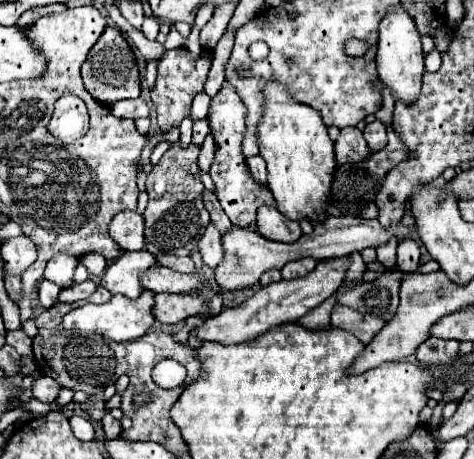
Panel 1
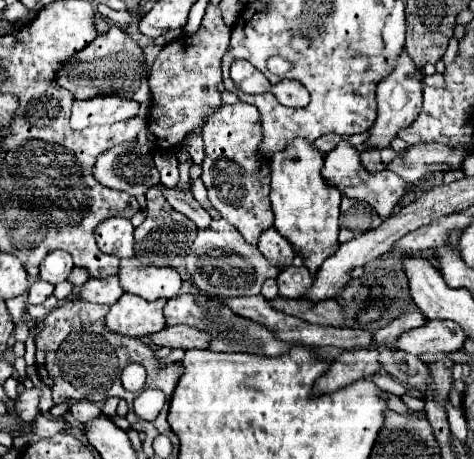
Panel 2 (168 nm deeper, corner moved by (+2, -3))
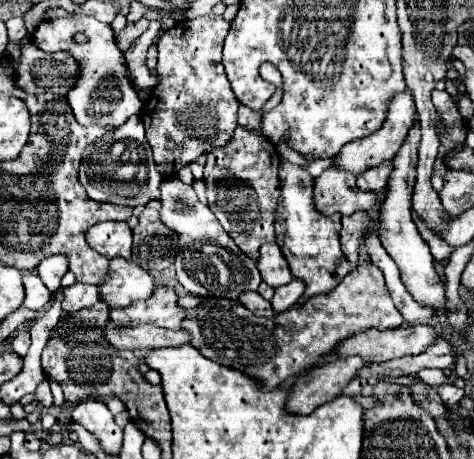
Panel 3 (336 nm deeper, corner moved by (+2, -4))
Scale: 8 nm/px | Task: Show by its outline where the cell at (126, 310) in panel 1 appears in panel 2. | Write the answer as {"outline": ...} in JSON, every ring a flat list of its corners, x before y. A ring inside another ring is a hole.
{"outline":[[124,294,116,304,110,306,104,324,120,336,144,338,166,328,162,314,164,304,166,304,164,298,150,302,134,294]]}

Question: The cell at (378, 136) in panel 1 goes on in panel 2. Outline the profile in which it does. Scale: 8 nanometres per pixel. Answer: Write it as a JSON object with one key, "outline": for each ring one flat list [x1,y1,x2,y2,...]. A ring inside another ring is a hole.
{"outline":[[368,146,366,150,362,150,360,160,366,166,366,170,372,172,380,172,386,168,386,162,390,162,390,158,394,158,394,150,390,146,386,148,376,148,376,146]]}

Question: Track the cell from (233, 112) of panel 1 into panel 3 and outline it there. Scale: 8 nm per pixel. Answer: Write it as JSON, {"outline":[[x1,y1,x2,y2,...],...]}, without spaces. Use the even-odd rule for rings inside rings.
{"outline":[[236,127,234,137,226,147,210,151,208,163,204,167,208,207,218,217,224,231,234,239,242,253,258,261,260,245,274,243,274,213,280,199,280,181,278,181,280,157,270,139,258,131]]}

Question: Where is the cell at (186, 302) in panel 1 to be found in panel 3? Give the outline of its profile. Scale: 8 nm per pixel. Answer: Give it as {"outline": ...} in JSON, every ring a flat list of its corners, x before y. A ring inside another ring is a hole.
{"outline":[[360,263,330,293,314,295,304,305,294,305,294,309,288,309,272,319,258,317,232,299,202,299,184,295,178,303,186,309,182,329,190,333,190,343,200,351,200,355,258,379,264,391,272,391,288,377,320,363,338,341,352,333,370,327,398,329,404,325,404,319,386,289,382,271,372,263]]}

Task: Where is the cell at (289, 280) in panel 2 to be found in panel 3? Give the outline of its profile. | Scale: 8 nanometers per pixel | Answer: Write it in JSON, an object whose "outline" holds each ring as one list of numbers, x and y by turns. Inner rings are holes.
{"outline":[[292,279,288,285,276,289,276,293,274,293,272,301,270,301,272,309,276,313,282,313,282,311,290,309,292,305,296,305,300,301,300,297,304,295,304,289,306,287,304,287,304,283,300,279]]}

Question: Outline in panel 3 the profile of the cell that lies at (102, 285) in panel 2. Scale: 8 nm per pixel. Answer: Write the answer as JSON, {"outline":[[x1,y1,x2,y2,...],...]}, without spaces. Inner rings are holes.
{"outline":[[74,283,66,289,58,289,58,293,64,295,62,299,62,309,66,313,74,313,86,307,92,307,94,303,100,301,100,293,96,285,82,285,82,283]]}

